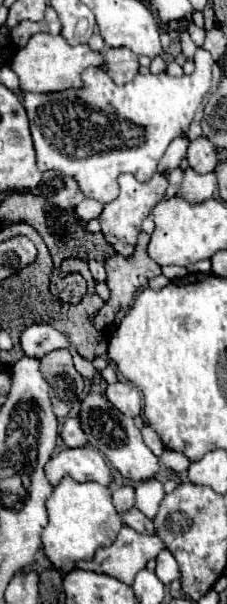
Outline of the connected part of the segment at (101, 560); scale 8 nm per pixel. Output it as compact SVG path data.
M124 525L118 539L110 547L98 549L92 561L80 561L76 567L104 573L132 585L136 573L142 571L150 559L156 559L162 549L164 545L156 535L142 535Z

